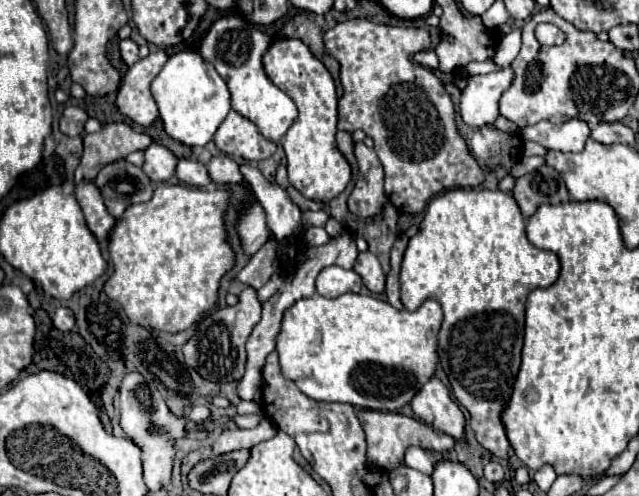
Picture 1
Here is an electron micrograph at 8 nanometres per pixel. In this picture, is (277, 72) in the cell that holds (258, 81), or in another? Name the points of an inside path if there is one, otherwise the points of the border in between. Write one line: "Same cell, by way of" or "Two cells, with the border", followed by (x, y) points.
Two cells, with the border (272, 40), (270, 47), (262, 56), (262, 64), (268, 78), (280, 90), (283, 90), (294, 101), (296, 108), (298, 108), (298, 118), (290, 127)

